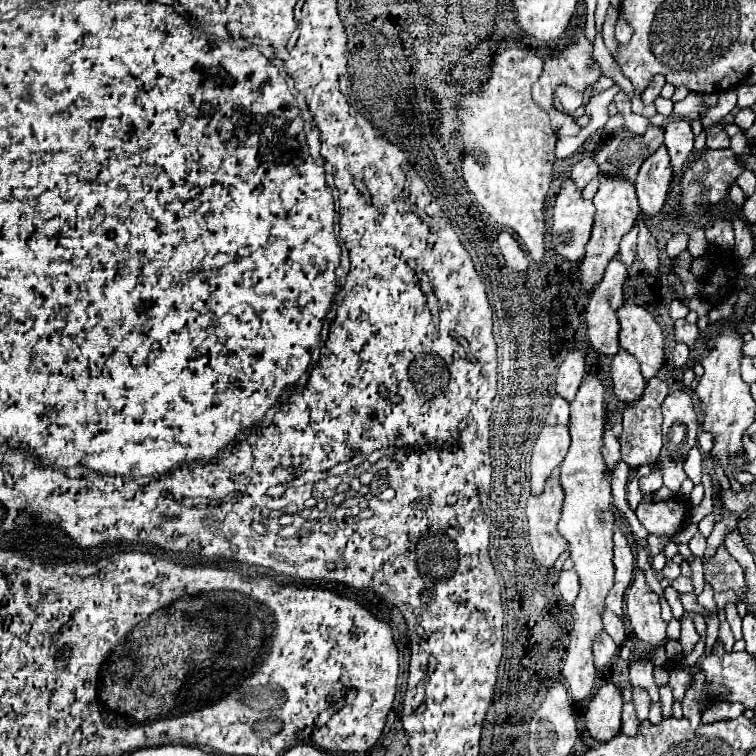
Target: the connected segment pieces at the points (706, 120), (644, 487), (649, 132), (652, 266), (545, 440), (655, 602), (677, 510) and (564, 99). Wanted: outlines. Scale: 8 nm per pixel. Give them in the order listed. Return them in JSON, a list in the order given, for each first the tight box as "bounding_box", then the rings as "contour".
[{"bounding_box":[702,90,736,128],"contour":[[[728,90],[728,92],[722,92],[720,94],[720,100],[716,106],[708,108],[702,116],[702,126],[704,128],[710,128],[712,124],[722,124],[722,120],[736,108],[736,90]]]},{"bounding_box":[638,470,662,496],"contour":[[[656,470],[656,472],[648,474],[648,476],[642,476],[638,482],[640,482],[642,496],[654,494],[654,492],[658,492],[662,488],[662,474],[660,474],[660,470]]]},{"bounding_box":[594,126,664,182],"contour":[[[648,126],[642,136],[628,136],[628,130],[620,130],[620,134],[612,136],[594,156],[598,174],[634,182],[642,162],[656,152],[662,142],[664,130],[658,126]]]},{"bounding_box":[638,220,658,272],"contour":[[[638,220],[638,258],[644,262],[644,268],[650,272],[658,270],[658,248],[654,236],[648,232],[642,220]]]},{"bounding_box":[531,426,570,496],"contour":[[[544,426],[532,446],[531,493],[536,496],[543,492],[544,482],[550,477],[552,471],[558,468],[558,460],[562,462],[568,452],[570,434],[564,432],[566,432],[564,426]]]},{"bounding_box":[626,570,666,646],"contour":[[[636,570],[634,582],[626,590],[626,616],[640,642],[646,646],[664,642],[666,622],[660,616],[660,600],[646,584],[644,570]]]},{"bounding_box":[636,496,688,536],"contour":[[[678,496],[668,502],[642,500],[636,508],[636,516],[650,534],[672,536],[688,520],[688,504]]]},{"bounding_box":[556,86,583,113],"contour":[[[566,86],[559,87],[559,93],[557,91],[556,96],[561,98],[560,103],[563,103],[563,109],[570,113],[573,113],[583,103],[582,92],[576,92]]]}]

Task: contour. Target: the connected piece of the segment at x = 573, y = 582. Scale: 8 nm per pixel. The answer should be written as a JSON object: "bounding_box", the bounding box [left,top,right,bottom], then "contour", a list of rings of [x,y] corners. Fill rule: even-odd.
{"bounding_box":[558,570,580,604],"contour":[[[574,570],[568,572],[560,572],[558,576],[558,590],[562,594],[562,598],[572,604],[576,600],[576,594],[580,590],[580,582],[578,582],[578,574]]]}

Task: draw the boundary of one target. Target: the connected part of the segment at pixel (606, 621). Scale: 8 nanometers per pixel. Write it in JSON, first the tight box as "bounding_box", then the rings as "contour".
{"bounding_box":[602,608,626,646],"contour":[[[604,608],[604,614],[602,614],[602,624],[604,624],[604,630],[612,636],[612,640],[616,642],[616,646],[622,644],[622,640],[626,638],[626,632],[624,632],[624,624],[620,618],[616,618],[616,614],[612,614],[608,608]]]}

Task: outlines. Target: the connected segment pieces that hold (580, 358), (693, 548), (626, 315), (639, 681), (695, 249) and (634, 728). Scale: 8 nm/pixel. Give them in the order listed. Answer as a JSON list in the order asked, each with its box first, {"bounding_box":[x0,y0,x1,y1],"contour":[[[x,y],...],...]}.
[{"bounding_box":[556,350,584,402],"contour":[[[580,350],[568,352],[566,360],[562,362],[556,378],[556,394],[566,398],[566,402],[572,402],[576,396],[576,390],[580,388],[580,382],[584,378],[584,354]]]},{"bounding_box":[688,532,706,558],"contour":[[[696,532],[696,534],[692,536],[692,540],[688,542],[688,548],[690,548],[690,552],[692,552],[694,556],[702,558],[702,554],[704,554],[704,548],[706,548],[706,538],[704,538],[700,532]]]},{"bounding_box":[616,300,664,380],"contour":[[[626,300],[616,314],[620,322],[620,348],[638,358],[646,380],[654,378],[664,356],[664,336],[658,322],[646,308],[632,300]]]},{"bounding_box":[630,660,660,704],"contour":[[[640,660],[640,662],[630,664],[630,684],[634,688],[646,690],[650,696],[650,704],[656,704],[660,700],[660,696],[658,696],[658,686],[652,678],[652,670],[654,670],[654,666],[650,660]]]},{"bounding_box":[687,228,708,258],"contour":[[[698,228],[689,235],[687,249],[694,258],[702,256],[708,245],[704,229]]]},{"bounding_box":[622,702,640,736],"contour":[[[624,702],[624,710],[622,710],[622,734],[634,736],[634,734],[638,734],[638,726],[640,726],[640,720],[636,718],[634,706],[630,702]]]}]

